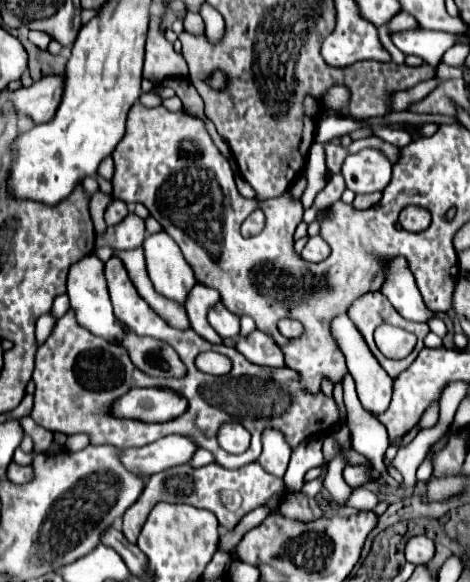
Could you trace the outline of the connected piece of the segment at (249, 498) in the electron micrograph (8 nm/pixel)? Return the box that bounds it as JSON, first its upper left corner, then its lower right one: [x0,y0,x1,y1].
[123,462,283,544]

